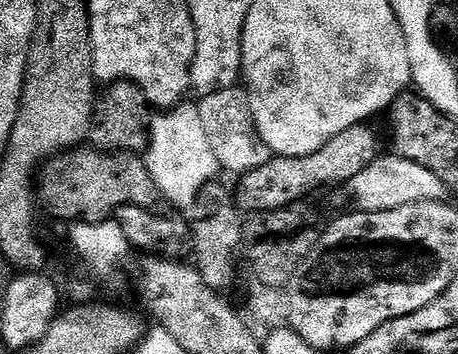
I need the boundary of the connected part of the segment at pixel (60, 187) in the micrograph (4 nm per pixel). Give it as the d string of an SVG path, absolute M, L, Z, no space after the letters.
M90 145L68 149L44 162L37 175L37 199L55 219L81 223L110 220L120 207L154 208L161 199L146 162L135 153L100 151Z

